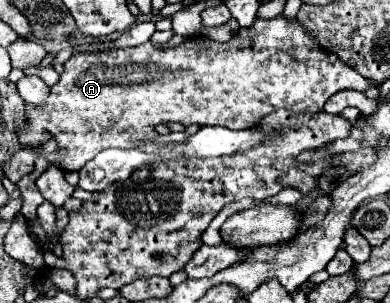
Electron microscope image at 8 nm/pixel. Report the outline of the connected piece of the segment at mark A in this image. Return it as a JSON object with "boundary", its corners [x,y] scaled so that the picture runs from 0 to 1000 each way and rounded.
{"boundary":[[[710,53],[710,59],[695,59],[695,66],[659,59],[654,79],[649,79],[649,92],[613,99],[577,145],[546,139],[546,132],[536,132],[526,119],[495,119],[495,125],[479,125],[459,152],[372,139],[372,145],[341,152],[341,158],[305,158],[305,152],[290,152],[285,139],[274,139],[259,165],[187,172],[187,185],[162,211],[162,238],[151,251],[151,271],[131,284],[126,323],[110,343],[100,343],[100,350],[85,350],[85,343],[69,343],[64,337],[64,403],[54,416],[44,416],[44,449],[49,449],[54,482],[110,482],[121,462],[136,455],[146,469],[146,488],[167,488],[172,495],[172,508],[151,535],[151,554],[162,568],[187,568],[187,561],[208,561],[244,508],[254,508],[269,488],[336,488],[336,469],[346,469],[346,462],[392,462],[403,442],[377,442],[377,436],[392,436],[397,416],[408,416],[408,409],[464,403],[469,416],[485,416],[485,409],[531,416],[536,409],[536,416],[582,416],[587,429],[628,429],[628,422],[654,416],[654,403],[664,389],[674,389],[679,376],[695,376],[695,370],[705,370],[715,356],[736,356],[736,363],[751,363],[751,370],[797,370],[797,376],[808,376],[808,370],[828,363],[828,343],[859,304],[874,304],[874,297],[921,297],[921,304],[936,304],[951,284],[956,277],[941,257],[931,257],[900,218],[879,211],[864,185],[849,185],[844,172],[828,172],[818,158],[818,145],[808,145],[808,132],[797,132],[797,119],[787,119],[787,106],[777,106],[777,92],[767,92],[767,73],[762,66],[756,73],[741,73],[741,66],[731,66],[731,53]]]}

